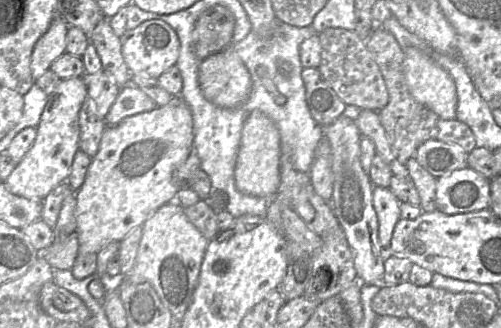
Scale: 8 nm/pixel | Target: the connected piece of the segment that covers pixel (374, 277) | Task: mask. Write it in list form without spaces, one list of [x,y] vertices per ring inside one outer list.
[[[340,116],[323,127],[323,135],[329,140],[332,152],[333,194],[331,208],[344,230],[353,252],[353,262],[358,280],[362,284],[381,285],[384,261],[378,238],[378,219],[373,206],[373,188],[370,177],[361,165],[361,133],[350,118]]]

